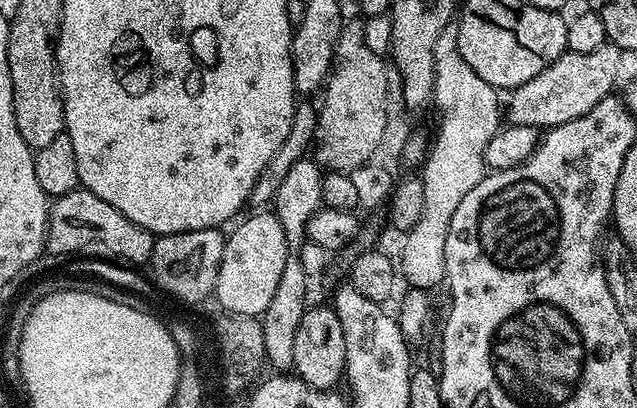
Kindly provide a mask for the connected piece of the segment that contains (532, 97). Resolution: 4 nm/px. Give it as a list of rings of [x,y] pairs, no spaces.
[[[605,43],[594,51],[569,53],[565,51],[546,71],[534,75],[530,83],[522,83],[511,90],[506,101],[506,117],[514,125],[532,125],[541,131],[553,129],[556,125],[570,123],[570,119],[578,119],[586,115],[603,97],[615,90],[612,84],[613,73],[616,72],[618,55],[621,50],[616,45]]]

